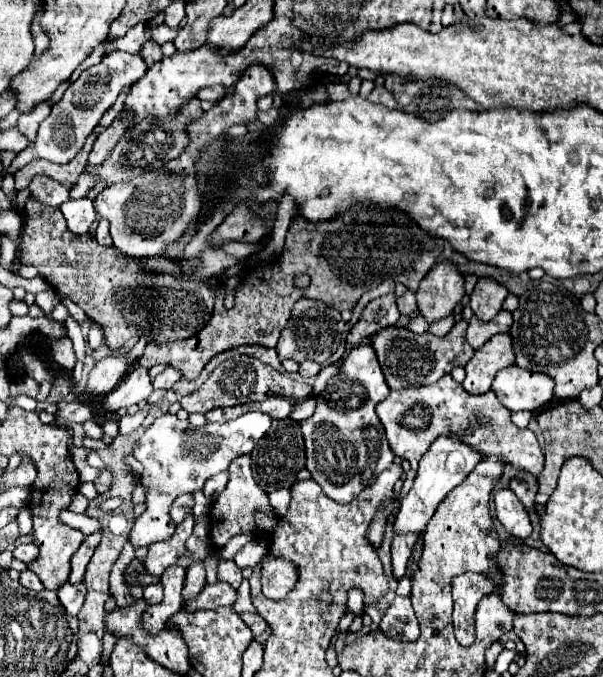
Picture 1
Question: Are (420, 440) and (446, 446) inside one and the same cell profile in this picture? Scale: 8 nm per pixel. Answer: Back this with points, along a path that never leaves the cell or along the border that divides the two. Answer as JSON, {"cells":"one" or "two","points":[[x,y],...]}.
{"cells":"two","points":[[408,494],[408,491],[410,491],[414,484],[422,455],[428,451],[438,437],[456,438],[462,441],[462,443],[473,447],[483,457]]}

